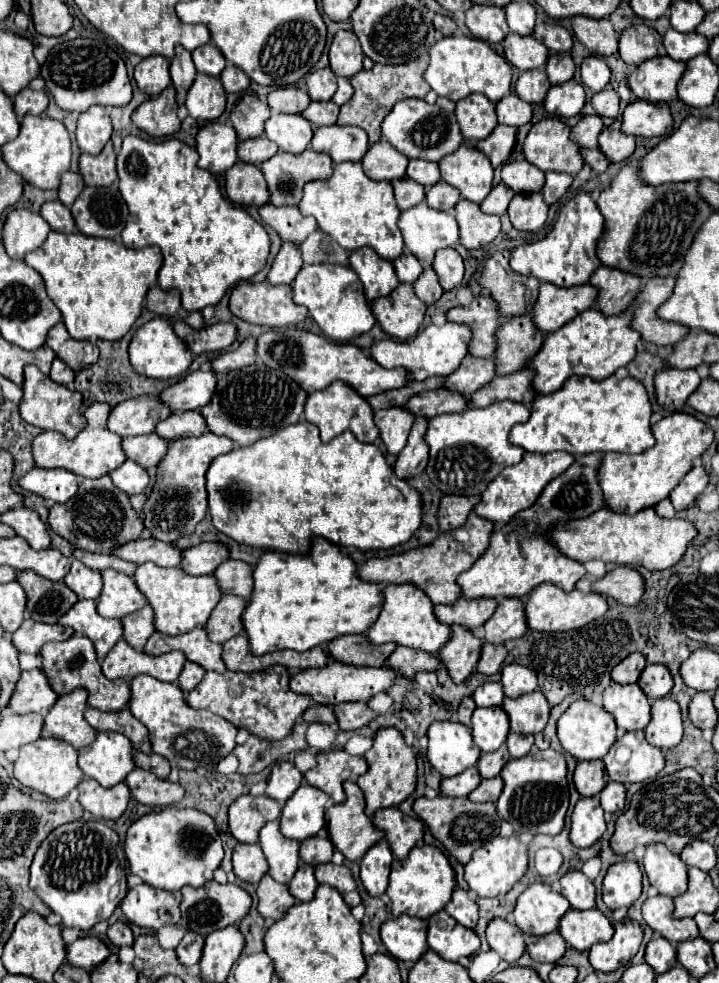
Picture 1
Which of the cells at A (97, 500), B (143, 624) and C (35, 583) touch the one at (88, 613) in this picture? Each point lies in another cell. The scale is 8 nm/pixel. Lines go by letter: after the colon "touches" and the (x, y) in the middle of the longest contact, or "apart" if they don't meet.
A: apart
B: touches (120, 628)
C: touches (67, 610)

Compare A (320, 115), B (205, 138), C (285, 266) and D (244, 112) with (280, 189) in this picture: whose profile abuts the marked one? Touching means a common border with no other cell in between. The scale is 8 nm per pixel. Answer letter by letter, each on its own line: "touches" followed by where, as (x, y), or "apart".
A: apart
B: apart
C: apart
D: apart

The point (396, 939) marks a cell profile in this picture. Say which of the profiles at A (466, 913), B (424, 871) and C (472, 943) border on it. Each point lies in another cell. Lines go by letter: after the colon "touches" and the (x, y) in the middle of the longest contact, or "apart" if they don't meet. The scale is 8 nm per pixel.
A: apart
B: touches (410, 915)
C: touches (426, 935)

